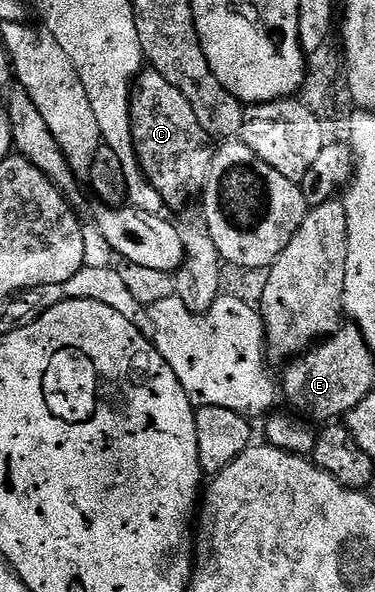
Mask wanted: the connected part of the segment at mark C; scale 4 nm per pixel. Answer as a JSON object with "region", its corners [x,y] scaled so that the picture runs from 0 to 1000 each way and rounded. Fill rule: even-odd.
{"region":[[[389,117],[357,135],[347,189],[363,265],[392,306],[416,326],[427,326],[445,351],[485,350],[496,336],[536,331],[539,314],[555,306],[555,285],[565,285],[573,250],[563,247],[565,236],[544,211],[533,211],[523,199],[512,177],[501,177],[501,164],[491,164],[491,157],[480,157],[480,150],[429,123]]]}

